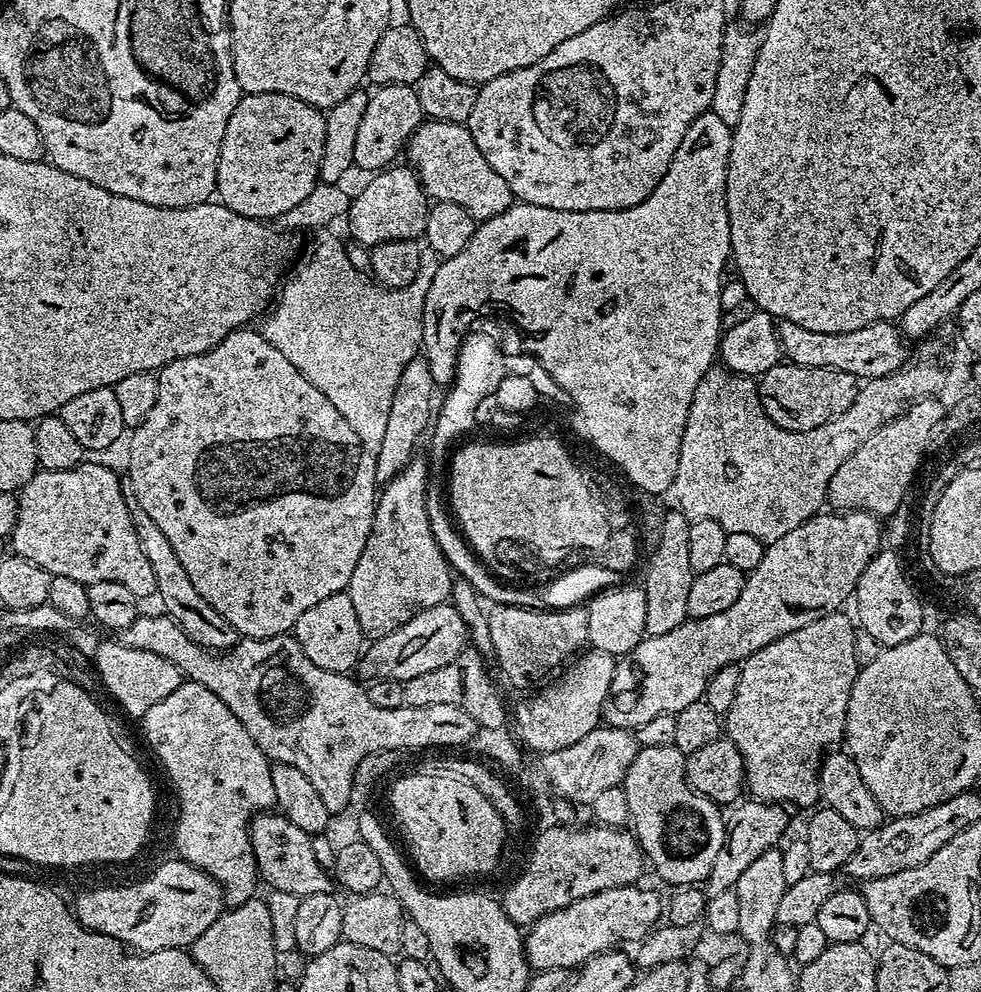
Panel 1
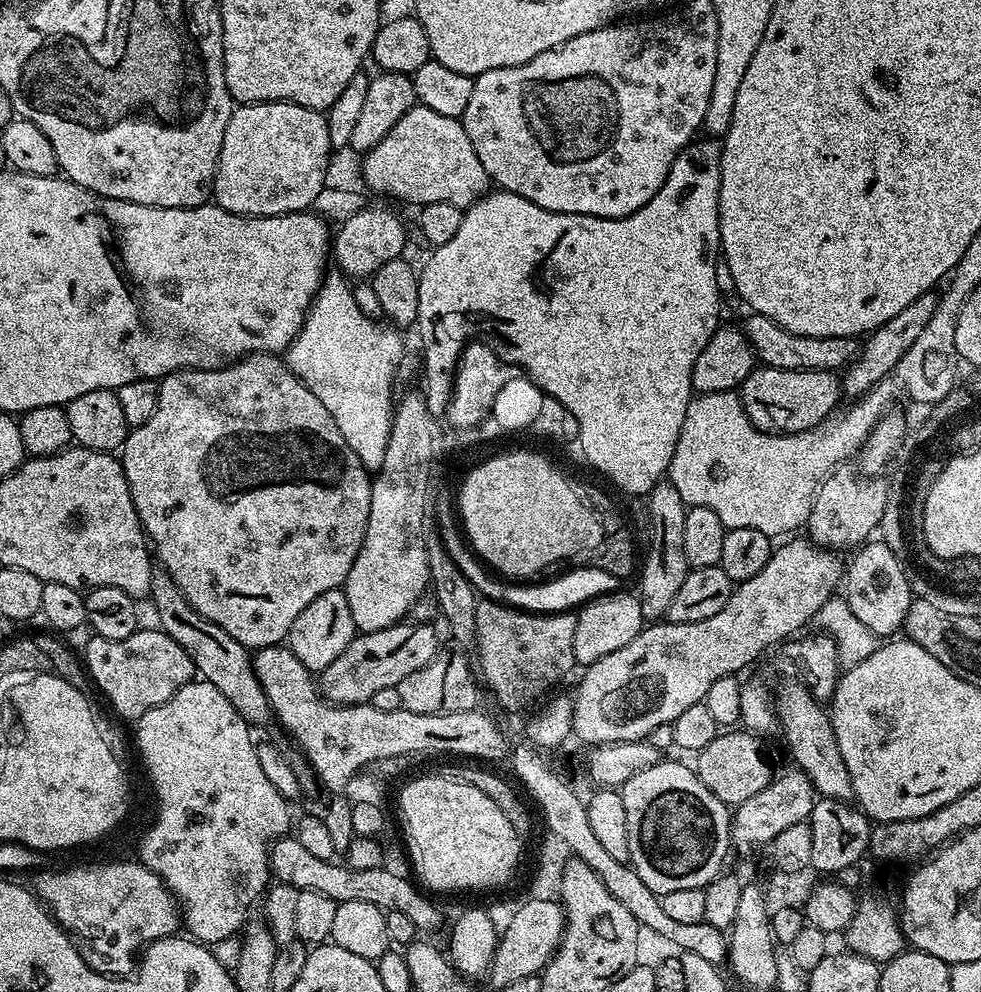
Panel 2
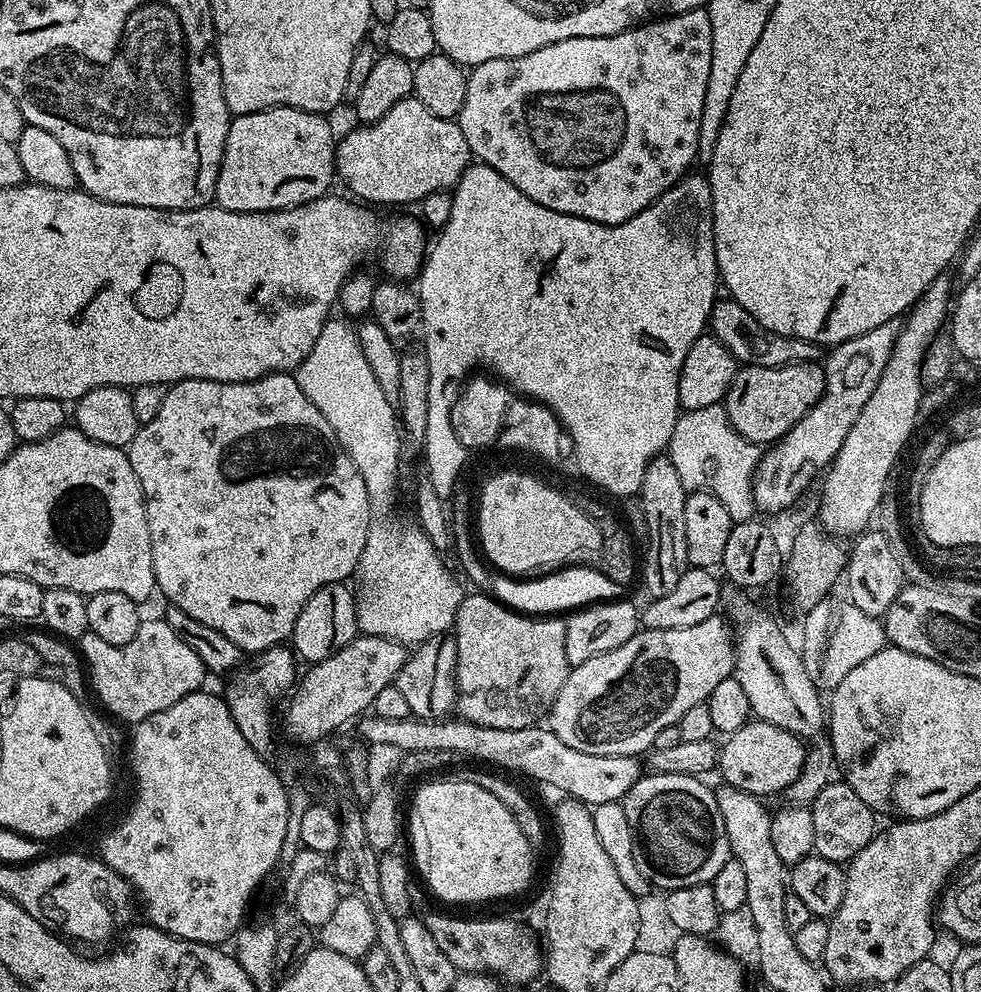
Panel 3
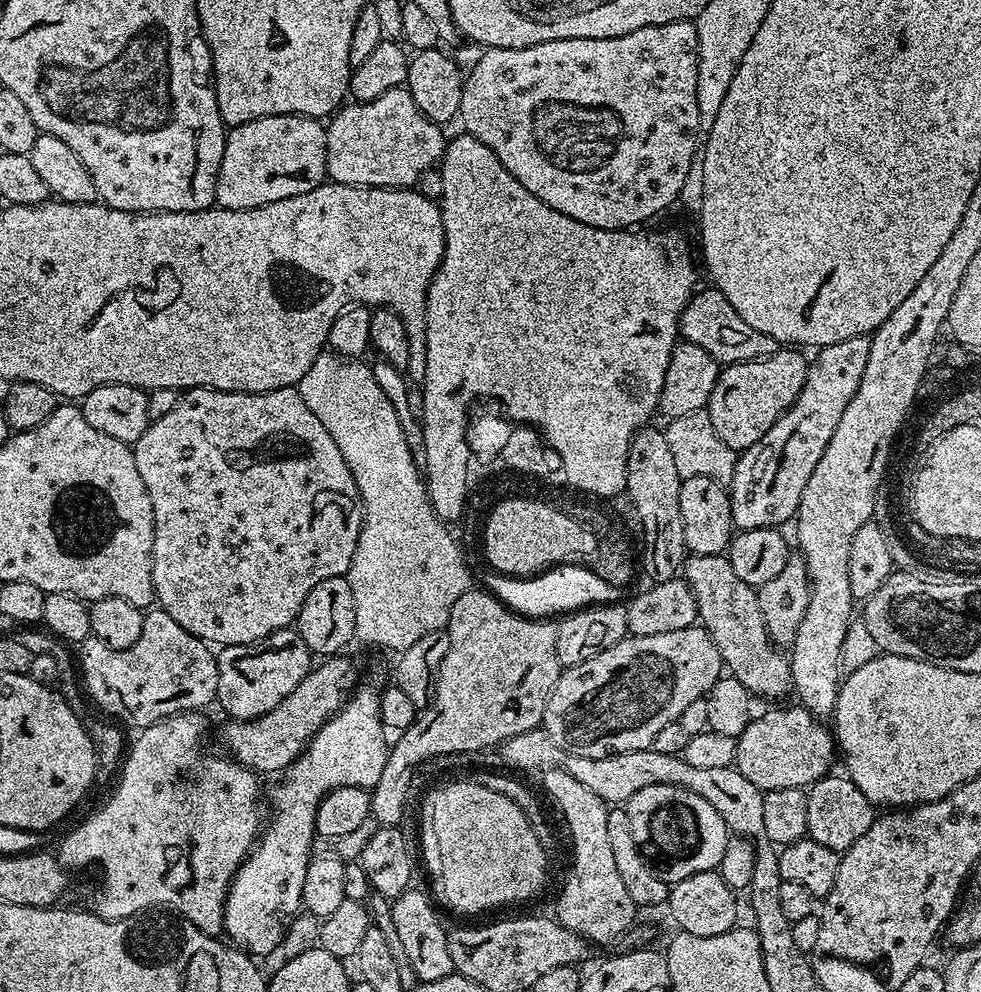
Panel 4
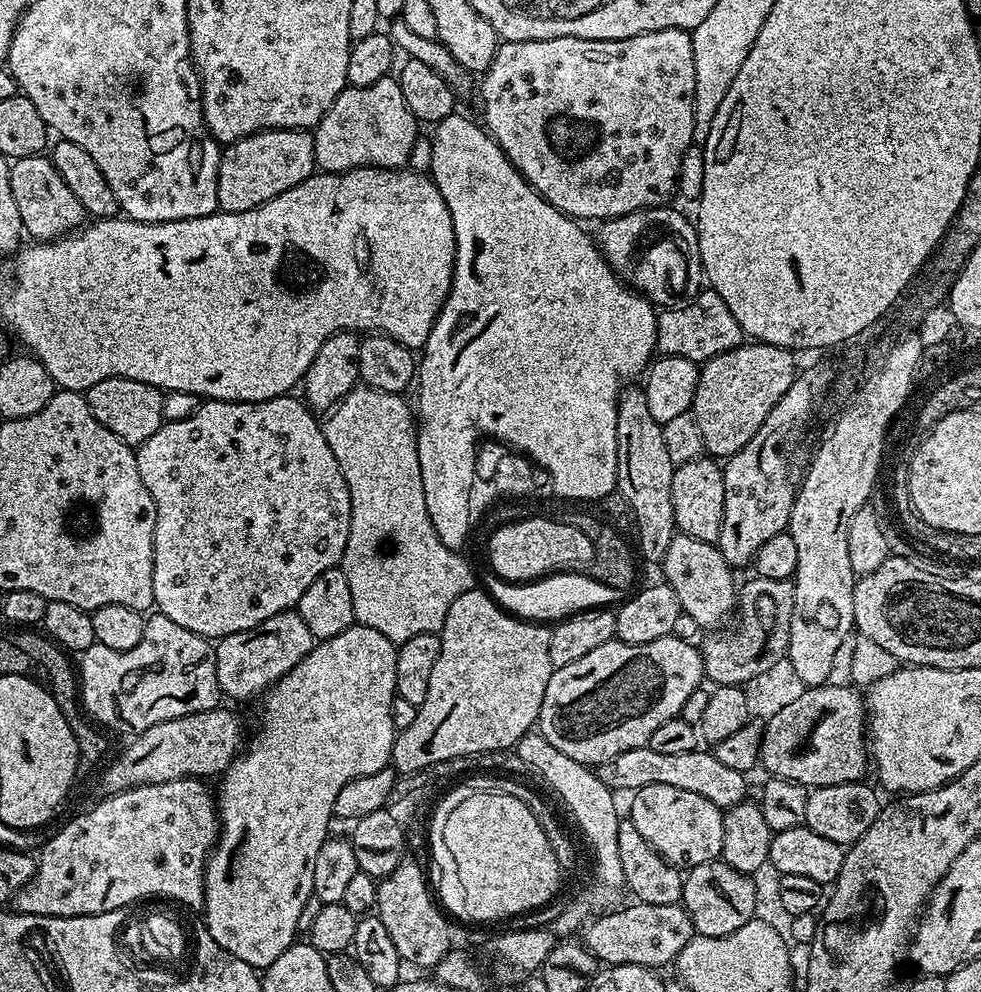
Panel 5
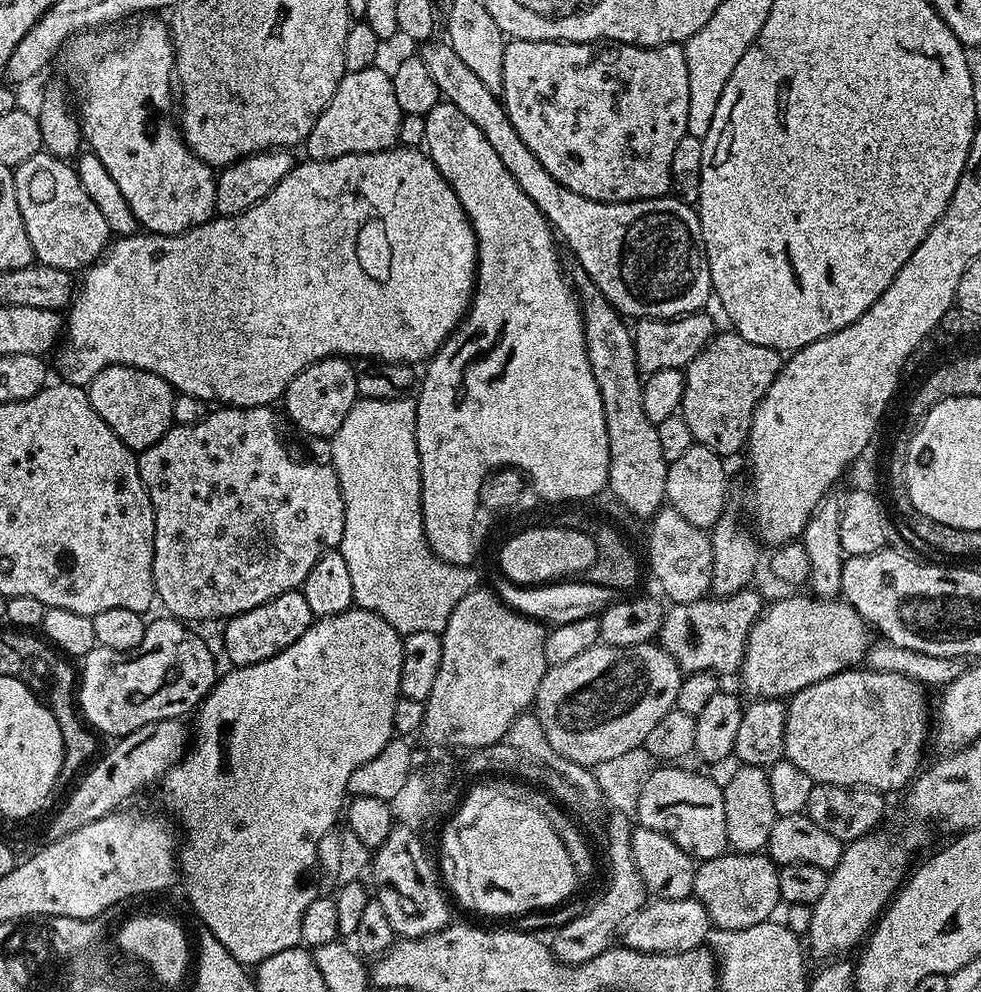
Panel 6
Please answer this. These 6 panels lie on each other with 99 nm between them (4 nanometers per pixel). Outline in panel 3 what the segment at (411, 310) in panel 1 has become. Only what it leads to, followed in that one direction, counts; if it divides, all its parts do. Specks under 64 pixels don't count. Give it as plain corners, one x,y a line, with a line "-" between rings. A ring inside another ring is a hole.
332,318
322,326
322,334
318,334
314,350
306,354
306,358
294,370
294,375
302,394
306,394
306,398
310,398
310,402
314,402
314,406
318,406
322,414
326,414
330,430
334,430
340,445
346,450
346,454
350,454
350,462
358,466
362,482
366,482
366,494
372,507
372,521
368,527
362,558
355,571
355,575
360,576
356,610
357,629
365,636
381,636
403,646
415,646
426,638
447,633
455,625
458,606
464,601
466,592
465,589
460,589
459,582
444,565
442,552
431,544
430,538
418,523
406,524
392,513
392,507
396,504
396,483
400,480
402,429
398,423
398,412
382,394
382,389
359,348
357,329
352,324
343,324
348,323
343,319
340,320

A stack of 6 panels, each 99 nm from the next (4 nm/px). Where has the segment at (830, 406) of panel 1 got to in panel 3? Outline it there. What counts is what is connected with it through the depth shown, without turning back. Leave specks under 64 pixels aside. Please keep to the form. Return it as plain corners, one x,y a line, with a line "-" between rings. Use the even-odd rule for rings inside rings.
819,363
787,364
767,368
749,364
737,371
723,406
730,426
757,446
771,446
786,435
818,402
824,389
824,370

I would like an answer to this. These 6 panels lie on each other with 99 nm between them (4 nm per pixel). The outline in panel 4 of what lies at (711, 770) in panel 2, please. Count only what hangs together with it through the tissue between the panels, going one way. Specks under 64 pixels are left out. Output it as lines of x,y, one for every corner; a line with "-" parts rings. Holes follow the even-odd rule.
801,706
795,708
772,708
769,712
753,715
752,721
742,730
742,734
736,737
736,762
734,767
744,777
750,778
754,786
765,793
770,790
782,790
783,788
802,788
821,780
823,776
833,771
832,759
837,759
838,745
823,719
813,716
807,709

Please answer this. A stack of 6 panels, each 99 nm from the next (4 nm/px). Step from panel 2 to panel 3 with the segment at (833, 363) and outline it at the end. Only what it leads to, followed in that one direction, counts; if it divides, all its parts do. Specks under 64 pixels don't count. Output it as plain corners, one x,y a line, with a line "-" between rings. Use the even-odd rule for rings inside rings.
731,298
717,299
712,307
710,332
718,338
718,342
722,342
722,346
726,346
726,350
730,350
733,358
744,366
757,364
767,368
777,368
787,364
816,362
822,356
821,345
811,344
802,338
774,334
774,330
766,330
766,326
762,326
753,316
746,314
746,310
742,310
742,306
738,306
738,302

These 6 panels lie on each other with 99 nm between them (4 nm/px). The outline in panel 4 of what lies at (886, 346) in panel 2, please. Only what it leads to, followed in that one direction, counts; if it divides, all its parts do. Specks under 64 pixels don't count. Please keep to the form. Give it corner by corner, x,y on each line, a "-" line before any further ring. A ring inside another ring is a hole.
868,336
846,338
846,342
834,342
819,349
811,357
806,382
796,401
770,430
766,430
766,434
762,434
762,438
758,438
758,442
754,442
754,446
737,455
730,495
732,523
739,531
784,526
787,520
789,523
795,517
806,482
821,461
846,406
850,406
858,382
862,382
866,358
870,358

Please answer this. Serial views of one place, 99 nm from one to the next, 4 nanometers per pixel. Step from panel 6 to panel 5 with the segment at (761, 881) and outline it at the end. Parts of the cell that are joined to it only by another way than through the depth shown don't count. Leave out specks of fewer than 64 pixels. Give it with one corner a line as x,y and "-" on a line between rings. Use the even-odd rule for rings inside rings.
717,858
687,869
683,873
682,903
688,911
697,936
734,934
738,926
746,926
756,915
756,884
751,875
734,870

